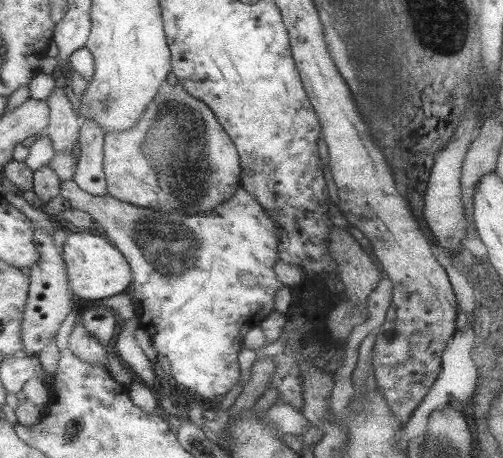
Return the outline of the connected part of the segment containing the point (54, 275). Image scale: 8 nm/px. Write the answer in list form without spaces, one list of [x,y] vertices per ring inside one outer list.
[[[37,222],[34,223],[34,228],[36,228],[36,244],[42,252],[42,259],[31,268],[30,299],[26,305],[28,311],[26,311],[26,319],[22,327],[26,355],[32,358],[42,357],[42,352],[52,342],[52,336],[59,338],[60,330],[68,319],[68,315],[72,314],[74,301],[76,301],[75,293],[70,291],[69,269],[56,247],[54,233],[48,233],[46,227],[42,227]]]

